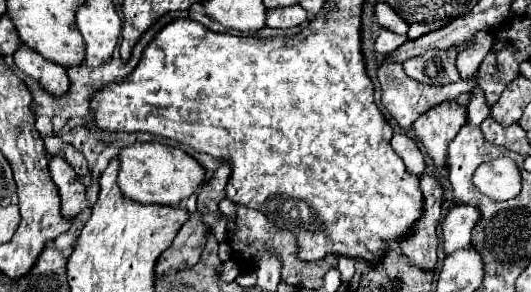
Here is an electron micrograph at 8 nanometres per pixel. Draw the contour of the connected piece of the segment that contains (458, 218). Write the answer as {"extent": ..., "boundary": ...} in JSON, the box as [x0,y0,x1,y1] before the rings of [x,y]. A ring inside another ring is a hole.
{"extent":[442,206,480,256],"boundary":[[[454,206],[442,222],[444,236],[444,254],[450,256],[458,248],[470,246],[470,232],[480,218],[480,212],[474,206]]]}

